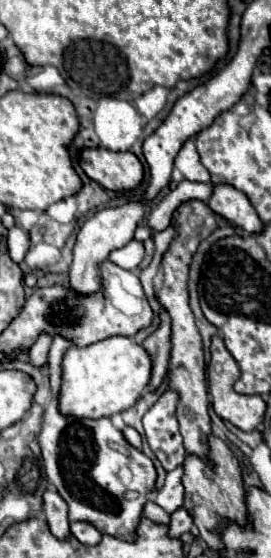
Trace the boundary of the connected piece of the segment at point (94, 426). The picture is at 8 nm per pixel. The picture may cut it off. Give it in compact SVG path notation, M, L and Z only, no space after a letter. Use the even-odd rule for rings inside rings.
M61 335L53 337L53 345L49 349L49 379L51 379L51 403L45 409L43 415L43 429L39 433L39 445L43 451L43 461L45 461L45 473L49 483L57 489L57 493L65 499L65 503L69 505L69 521L87 521L91 523L99 533L117 537L121 541L133 541L135 539L135 531L137 525L141 521L143 515L143 507L145 507L145 495L155 487L155 467L151 463L149 457L145 457L141 451L137 451L135 447L131 447L123 433L111 423L109 417L101 417L101 419L77 419L77 417L65 417L59 413L57 407L57 393L61 387L61 359L65 355L65 351L73 347L73 341ZM121 469L129 469L129 485L127 481L121 479ZM129 491L137 491L139 497L135 501L127 499Z

